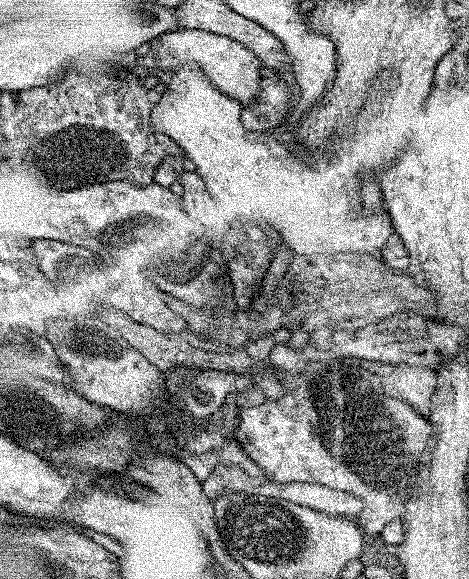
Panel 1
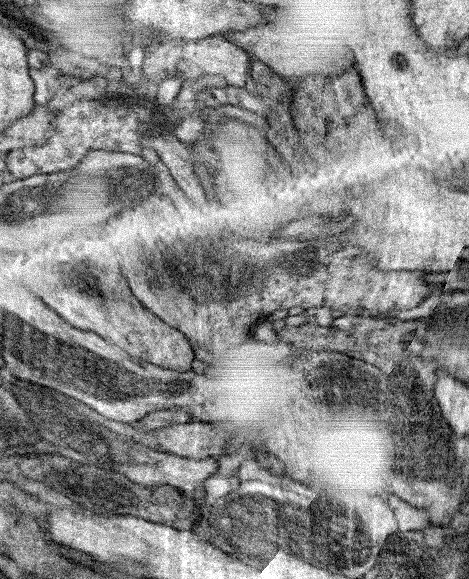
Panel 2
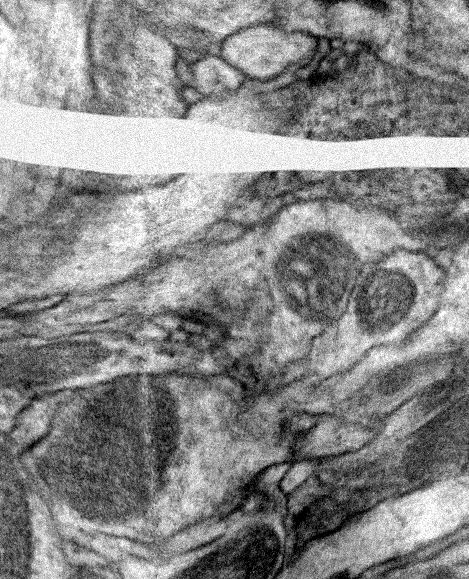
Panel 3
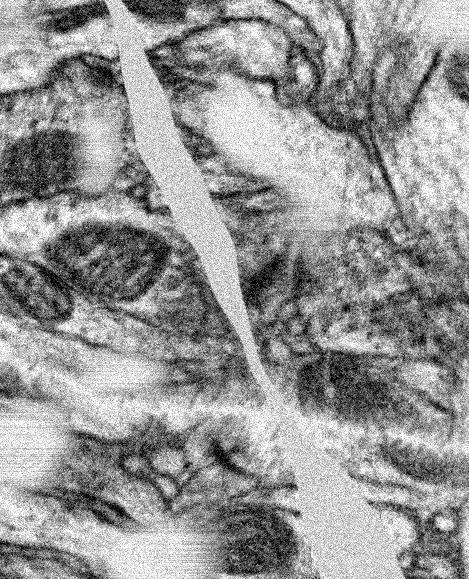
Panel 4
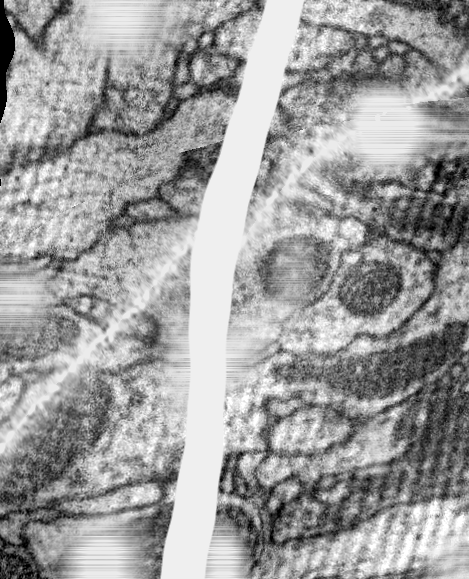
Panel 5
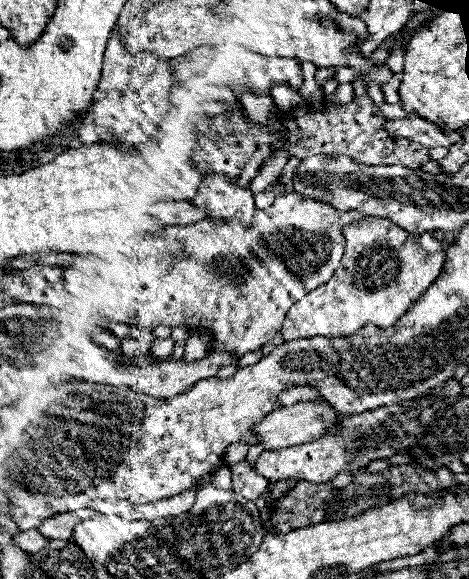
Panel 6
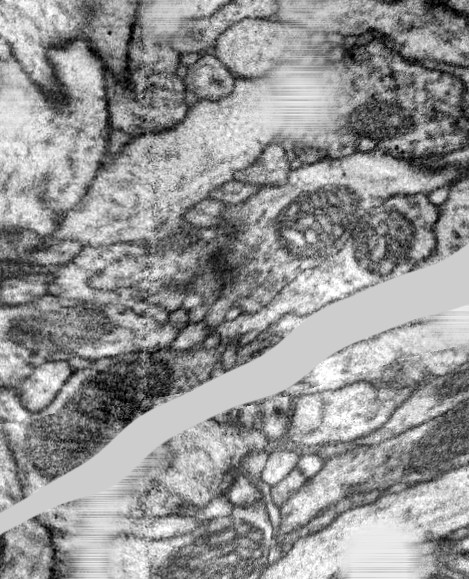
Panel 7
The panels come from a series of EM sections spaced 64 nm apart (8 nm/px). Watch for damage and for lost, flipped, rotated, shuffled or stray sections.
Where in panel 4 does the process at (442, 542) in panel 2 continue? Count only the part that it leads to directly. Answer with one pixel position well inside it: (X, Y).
(447, 522)

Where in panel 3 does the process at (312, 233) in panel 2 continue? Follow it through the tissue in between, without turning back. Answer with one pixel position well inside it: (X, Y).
(223, 231)

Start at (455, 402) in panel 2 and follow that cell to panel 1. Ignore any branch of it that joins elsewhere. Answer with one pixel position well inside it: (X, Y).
(413, 384)

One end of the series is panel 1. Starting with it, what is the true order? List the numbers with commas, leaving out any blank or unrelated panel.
1, 4, 7, 3, 5, 6, 2

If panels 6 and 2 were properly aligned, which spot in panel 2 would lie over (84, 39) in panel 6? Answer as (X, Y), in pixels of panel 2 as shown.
(379, 58)

